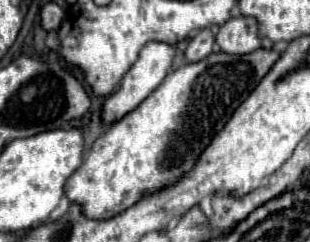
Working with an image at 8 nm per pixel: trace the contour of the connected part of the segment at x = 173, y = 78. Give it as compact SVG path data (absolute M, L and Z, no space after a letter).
M262 47L246 55L230 55L218 51L198 63L184 63L176 71L170 71L160 87L156 87L134 111L130 111L118 123L112 123L112 127L108 127L106 133L94 141L82 167L66 181L64 189L68 199L80 203L88 219L106 219L134 205L144 193L154 193L178 181L186 171L194 167L202 149L224 127L224 123L244 101L244 97L254 91L254 87L262 81L262 77L270 71L278 57L280 51Z

